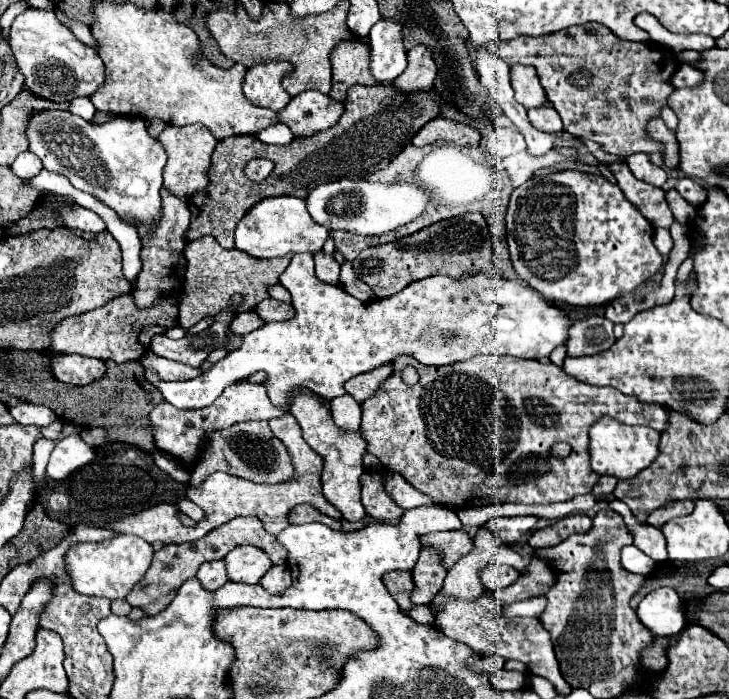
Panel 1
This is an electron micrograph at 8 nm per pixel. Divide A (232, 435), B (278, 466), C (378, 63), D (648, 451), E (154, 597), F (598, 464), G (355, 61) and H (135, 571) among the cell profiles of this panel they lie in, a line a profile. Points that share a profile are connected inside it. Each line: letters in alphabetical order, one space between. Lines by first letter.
A B
C
D F
E
G
H

